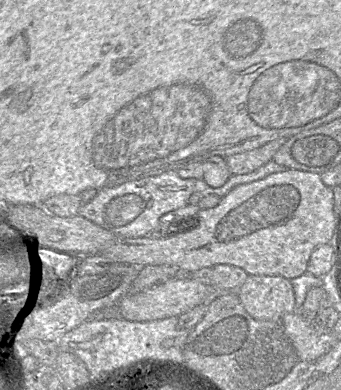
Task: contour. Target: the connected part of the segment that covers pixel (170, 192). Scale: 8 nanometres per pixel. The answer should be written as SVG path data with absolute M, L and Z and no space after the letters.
M167 171L156 176L131 180L112 187L97 189L98 193L88 203L82 204L78 215L94 224L112 232L119 238L140 238L158 234L159 220L168 212L182 208L188 204L188 199L194 193L194 182L199 179L183 179L176 171Z

